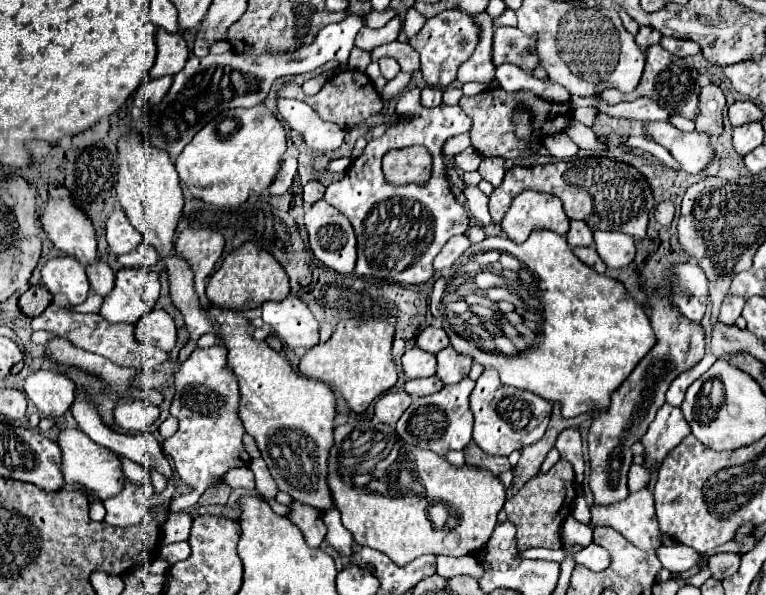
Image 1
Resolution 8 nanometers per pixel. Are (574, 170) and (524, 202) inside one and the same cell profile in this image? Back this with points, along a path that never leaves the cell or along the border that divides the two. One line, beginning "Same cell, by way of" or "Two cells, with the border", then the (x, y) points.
Two cells, with the border (500, 223), (507, 209), (509, 209), (513, 197), (526, 190), (538, 191), (539, 193), (558, 197), (563, 204), (565, 215), (570, 220)

